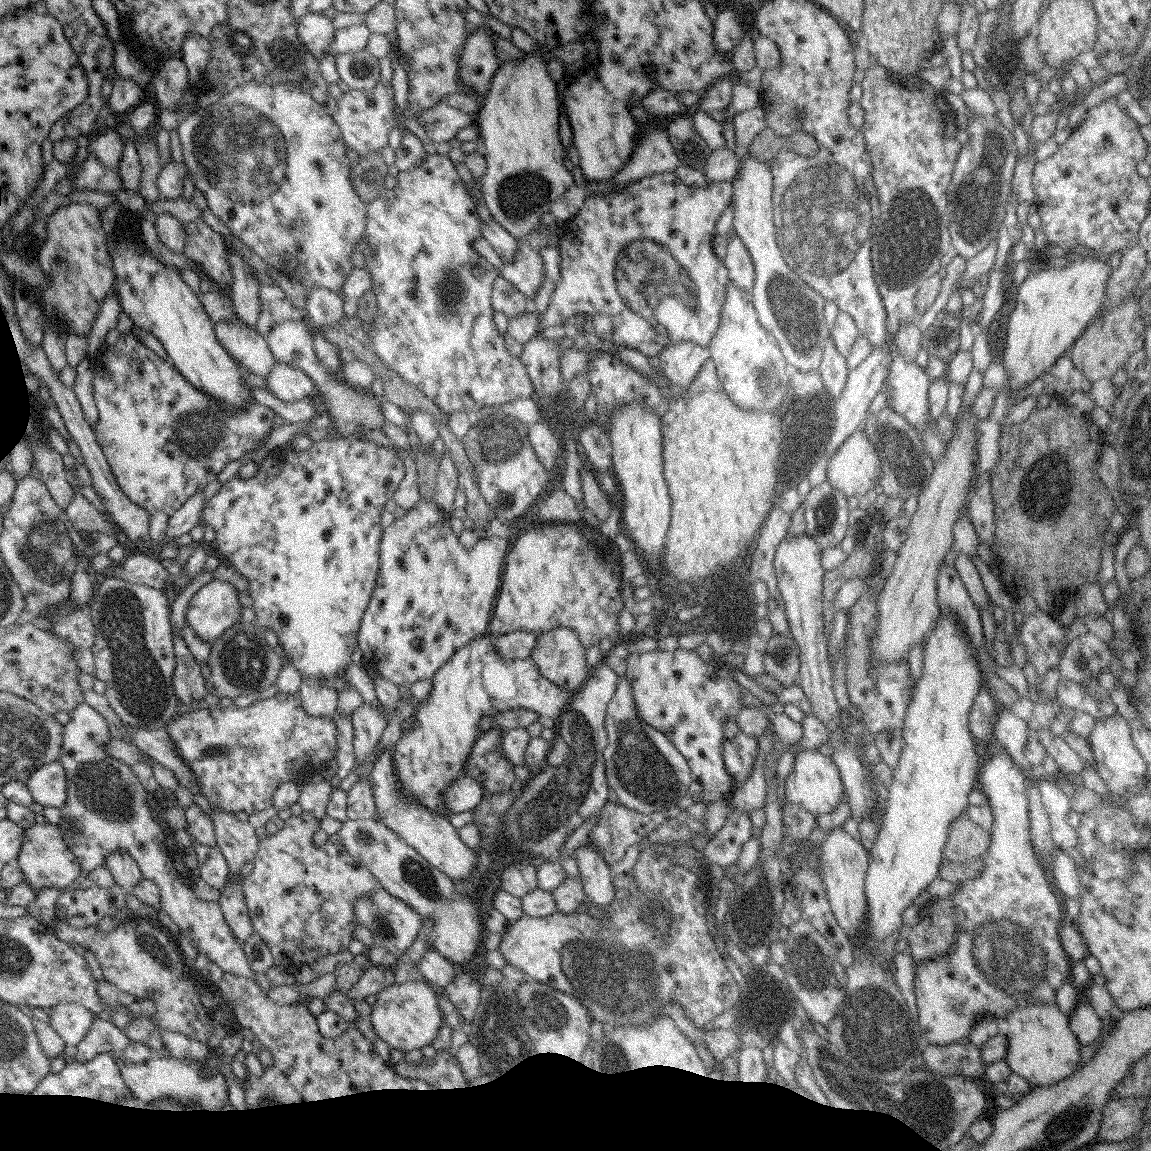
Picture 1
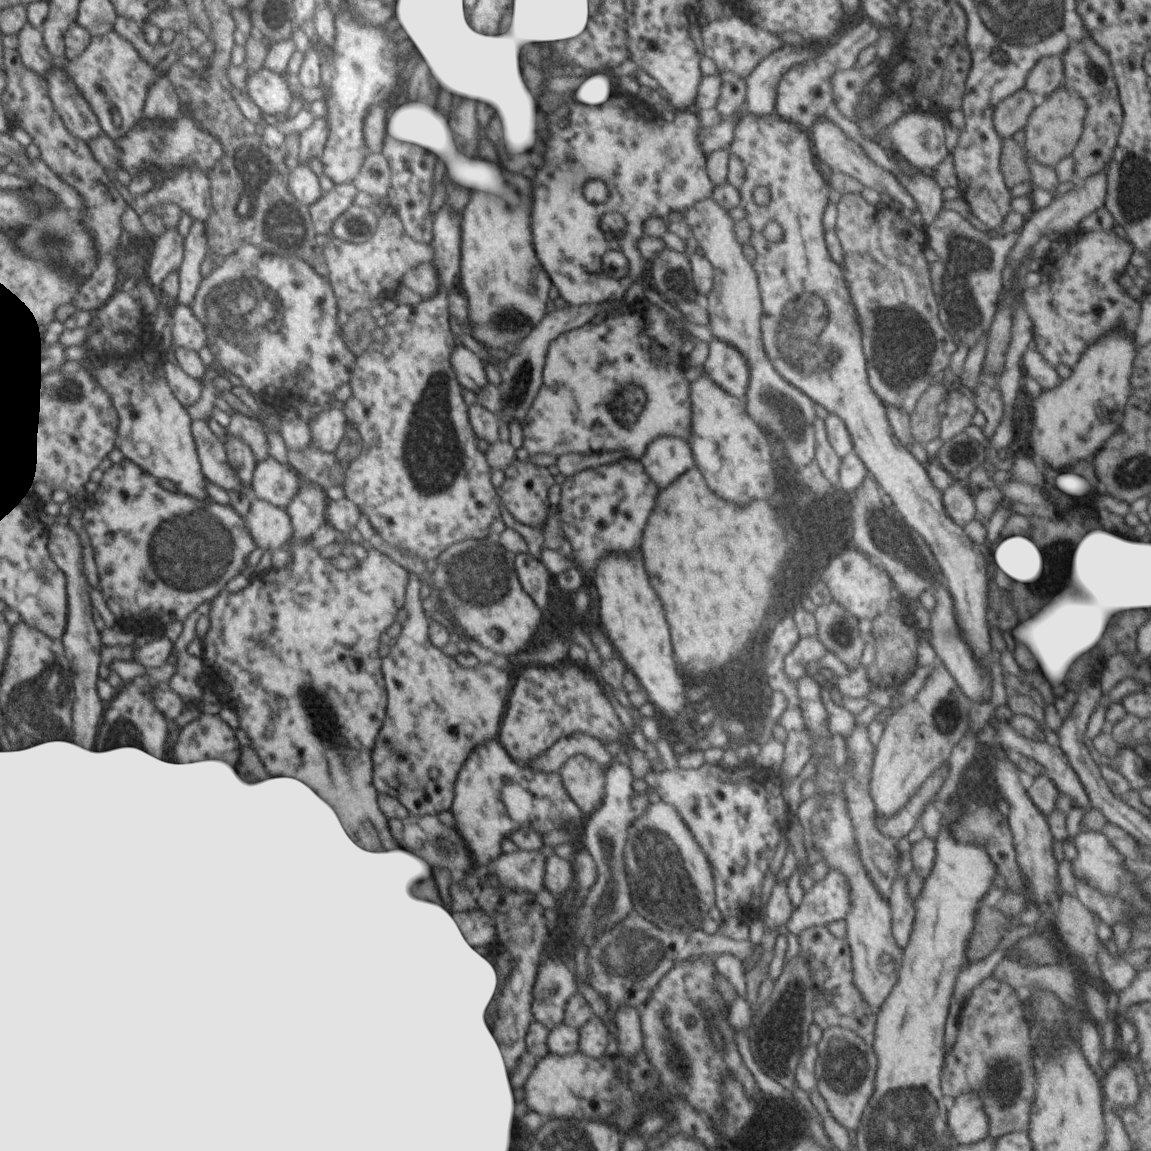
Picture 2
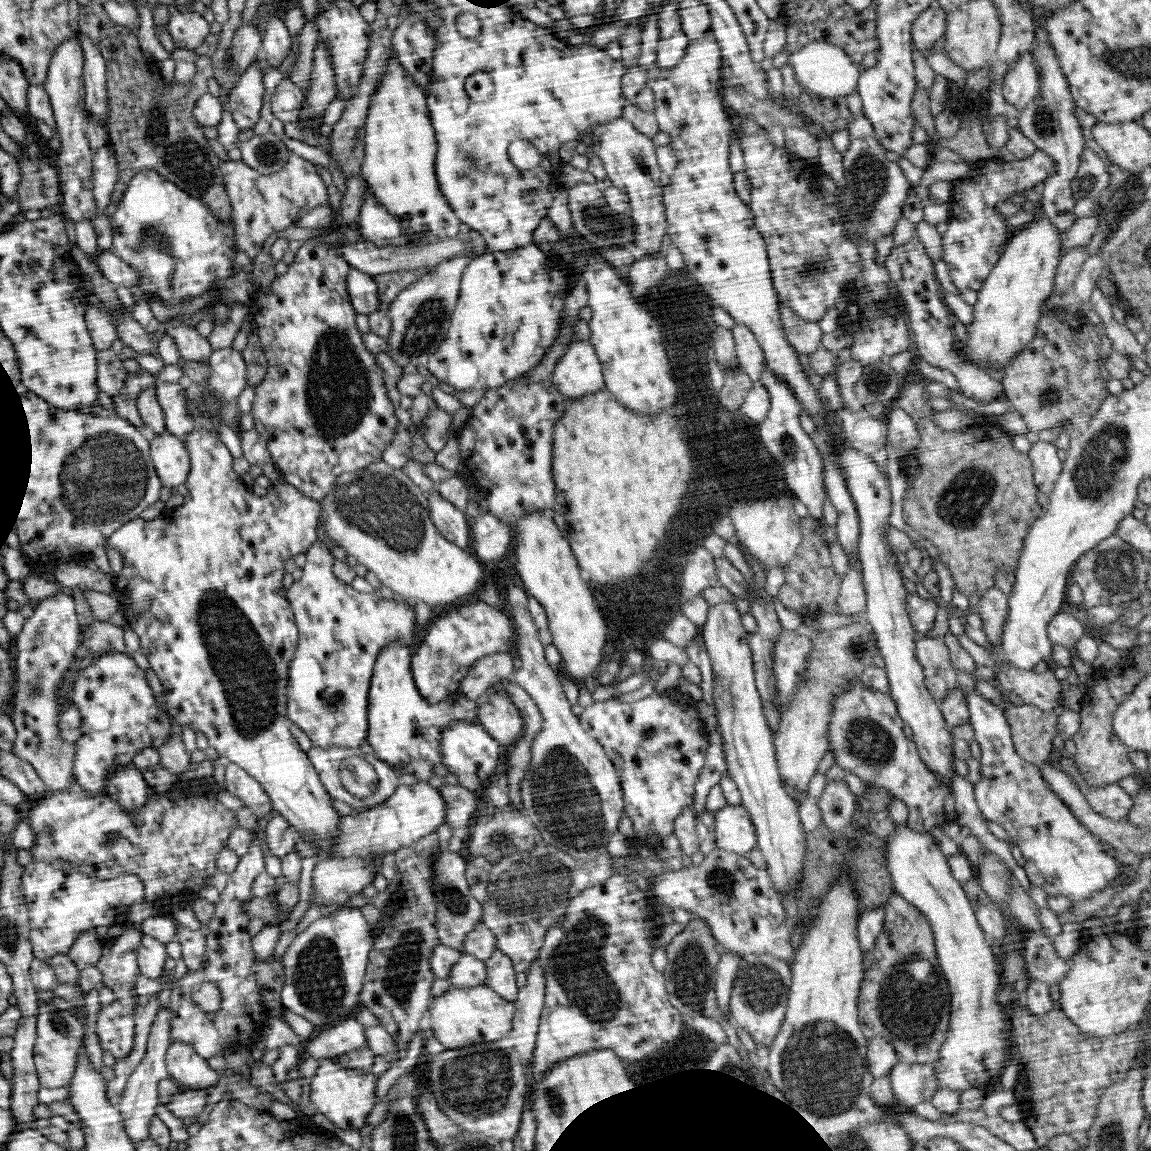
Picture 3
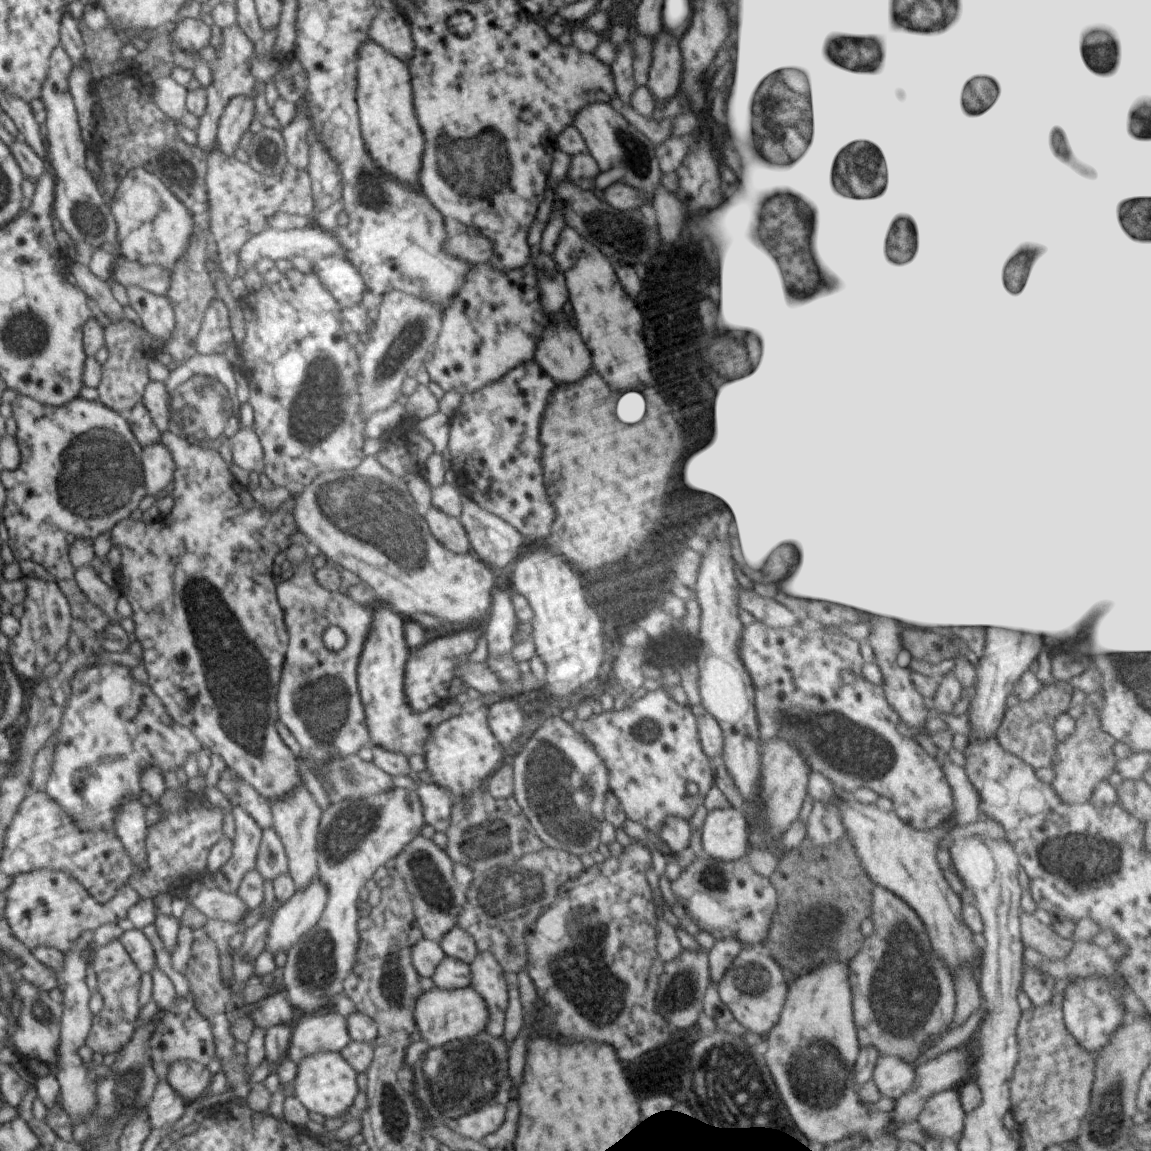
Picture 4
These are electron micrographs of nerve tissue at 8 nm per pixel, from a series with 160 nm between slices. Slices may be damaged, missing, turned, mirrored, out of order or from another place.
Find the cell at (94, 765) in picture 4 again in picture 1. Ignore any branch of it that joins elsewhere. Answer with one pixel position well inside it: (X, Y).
(214, 611)

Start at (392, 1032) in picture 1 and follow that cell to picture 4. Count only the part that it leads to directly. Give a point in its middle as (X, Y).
(325, 1083)

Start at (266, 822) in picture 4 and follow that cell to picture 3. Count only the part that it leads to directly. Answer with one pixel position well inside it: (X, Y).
(238, 781)

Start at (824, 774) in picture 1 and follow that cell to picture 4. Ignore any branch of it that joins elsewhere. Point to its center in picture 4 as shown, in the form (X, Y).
(725, 833)

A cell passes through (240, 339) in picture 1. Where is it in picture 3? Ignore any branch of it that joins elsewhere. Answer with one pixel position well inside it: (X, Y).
(112, 376)

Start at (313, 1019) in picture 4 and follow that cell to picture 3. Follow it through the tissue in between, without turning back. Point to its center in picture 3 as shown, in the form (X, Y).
(330, 1043)

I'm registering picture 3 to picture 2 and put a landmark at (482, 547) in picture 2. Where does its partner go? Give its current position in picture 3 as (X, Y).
(399, 477)

